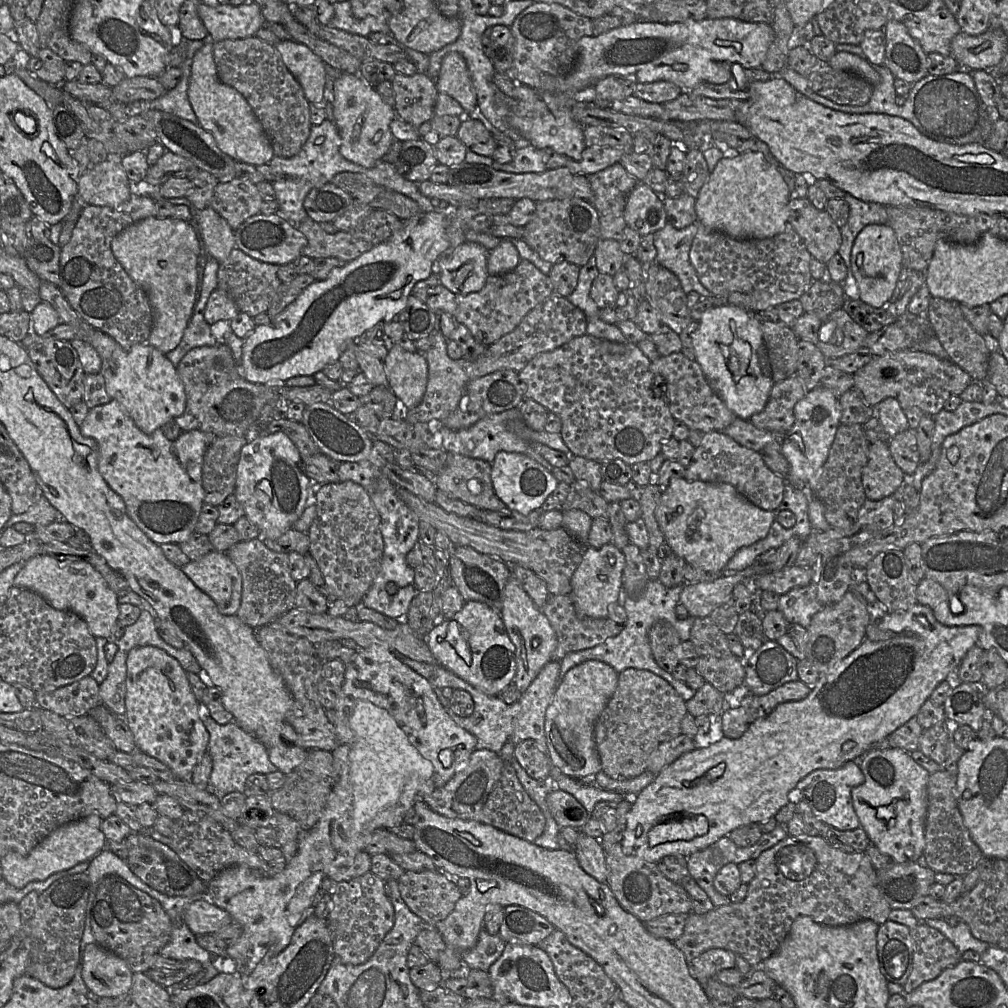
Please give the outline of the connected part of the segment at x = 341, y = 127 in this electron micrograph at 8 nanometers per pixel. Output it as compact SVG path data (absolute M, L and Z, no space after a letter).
M341 73L334 81L331 92L333 121L341 137L340 153L360 166L369 168L381 161L395 140L390 123L396 117L378 92L359 75Z

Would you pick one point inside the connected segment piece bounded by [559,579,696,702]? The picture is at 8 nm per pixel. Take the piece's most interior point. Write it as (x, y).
(630, 648)

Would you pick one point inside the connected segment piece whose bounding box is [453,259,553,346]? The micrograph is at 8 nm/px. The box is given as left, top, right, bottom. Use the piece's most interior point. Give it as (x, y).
(497, 309)

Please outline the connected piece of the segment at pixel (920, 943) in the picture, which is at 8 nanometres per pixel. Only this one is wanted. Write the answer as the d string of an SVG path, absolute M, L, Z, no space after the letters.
M919 923L909 928L914 943L912 970L903 985L907 993L924 982L938 977L942 971L959 963L961 952L941 932Z

